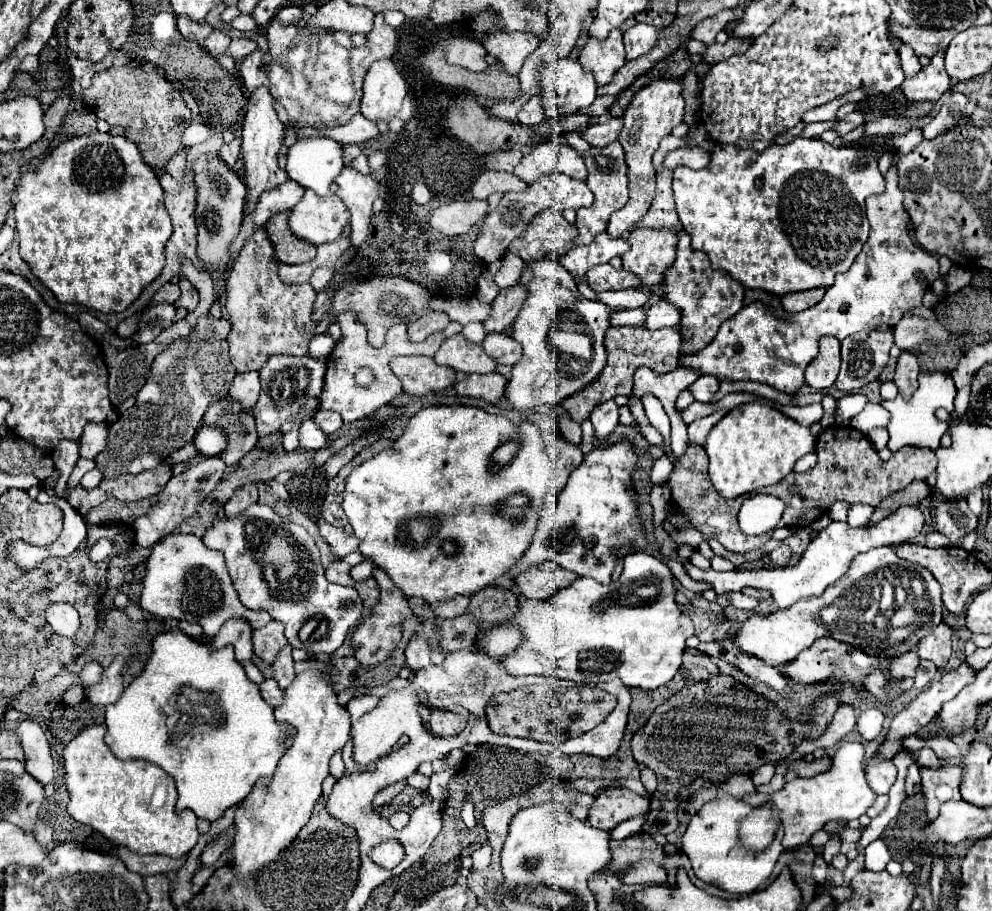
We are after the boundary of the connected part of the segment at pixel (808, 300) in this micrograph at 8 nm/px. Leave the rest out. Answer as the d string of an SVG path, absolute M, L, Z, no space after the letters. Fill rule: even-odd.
M816 288L816 290L804 290L800 294L786 294L782 298L782 306L788 312L802 312L814 304L818 304L824 296L826 288Z

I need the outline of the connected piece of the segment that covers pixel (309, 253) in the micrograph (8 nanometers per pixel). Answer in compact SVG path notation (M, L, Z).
M288 212L274 214L266 222L268 238L274 246L274 258L284 264L302 264L314 258L316 248L304 240L298 240L288 228Z

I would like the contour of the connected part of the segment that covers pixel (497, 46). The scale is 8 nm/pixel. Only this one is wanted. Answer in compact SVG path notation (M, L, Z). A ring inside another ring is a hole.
M494 30L484 38L484 48L498 58L504 72L516 76L524 64L524 60L540 46L540 40L534 34L512 32L506 34L502 30Z

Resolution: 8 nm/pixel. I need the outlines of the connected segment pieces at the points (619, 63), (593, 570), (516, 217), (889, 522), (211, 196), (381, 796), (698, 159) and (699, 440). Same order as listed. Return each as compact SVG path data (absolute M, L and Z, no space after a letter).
M612 30L606 40L590 38L580 52L582 68L590 70L600 86L612 80L612 76L626 64L626 52L622 44L622 30Z
M628 440L612 446L594 446L584 454L584 460L568 478L554 514L548 522L538 524L528 552L510 570L510 582L544 560L556 560L570 572L610 584L612 572L622 558L622 546L628 546L628 552L646 552L648 538L640 516L640 494L634 488L634 474L640 470L638 460L638 450Z
M554 172L554 174L548 174L548 176L542 176L538 178L534 184L530 184L526 190L522 192L506 192L500 200L500 204L496 206L494 212L490 212L484 220L484 226L474 242L474 252L478 258L486 260L486 262L494 262L494 260L500 260L500 256L504 256L508 244L518 238L526 228L528 224L532 222L532 218L536 214L540 214L542 210L546 208L556 208L556 210L580 210L580 208L586 208L586 206L592 206L594 202L594 196L592 192L588 190L586 182L580 182L580 180L574 180L574 178L568 178L566 174L560 174L560 172Z
M900 506L896 512L892 512L888 518L884 518L878 524L866 524L860 528L852 528L846 522L830 522L824 530L820 530L806 552L802 554L800 562L796 566L788 568L752 568L752 570L732 570L732 572L716 572L716 570L700 570L692 566L690 562L684 564L688 576L698 582L708 582L716 590L716 594L724 594L730 590L742 590L746 586L768 590L778 610L788 610L788 606L796 604L798 600L818 598L818 594L824 594L832 582L836 582L840 576L848 572L848 566L856 554L868 552L876 546L896 546L910 542L920 534L924 526L924 516L918 506Z
M202 154L192 164L194 186L196 186L196 224L198 224L198 256L206 264L214 264L216 272L228 268L228 246L236 238L240 224L244 220L244 202L246 186L234 170L228 170L228 164L220 154Z
M406 780L396 782L396 784L392 784L392 786L386 786L384 790L380 790L380 792L376 794L376 798L374 798L374 808L380 808L382 804L390 804L390 800L392 800L394 796L398 796L404 788L406 788Z
M686 147L674 150L666 156L664 166L666 168L678 168L678 166L688 166L692 170L700 170L708 166L711 153L699 147Z
M719 409L713 414L689 424L687 426L689 444L704 446L711 428L727 413L728 411Z

